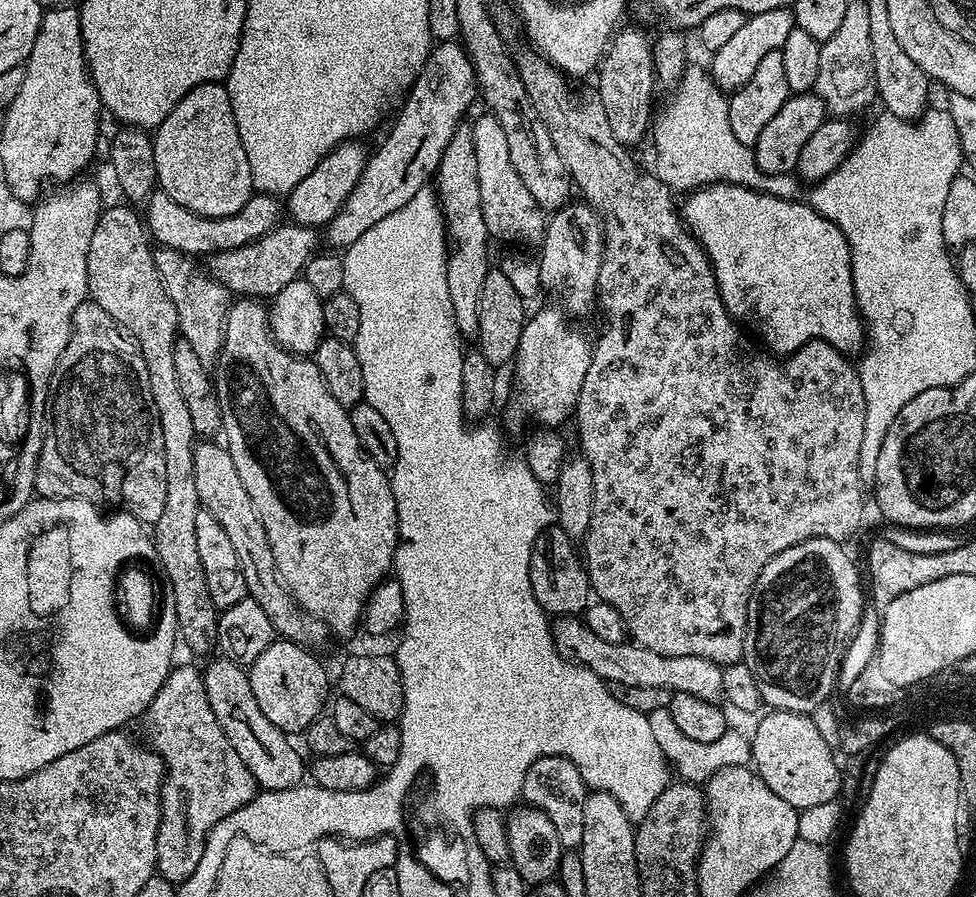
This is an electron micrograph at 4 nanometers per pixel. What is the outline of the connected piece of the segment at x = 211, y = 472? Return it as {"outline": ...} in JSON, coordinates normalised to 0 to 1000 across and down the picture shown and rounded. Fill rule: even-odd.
{"outline":[[[205,493],[199,502],[199,538],[203,545],[206,567],[219,573],[219,579],[227,585],[227,591],[232,591],[236,605],[244,616],[254,663],[260,667],[260,671],[264,671],[264,676],[268,676],[268,681],[273,689],[277,689],[277,698],[281,698],[284,710],[310,715],[310,709],[316,705],[317,692],[283,638],[281,613],[277,613],[273,586],[268,586],[268,577],[264,577],[264,569],[260,569],[260,560],[256,560],[256,551],[252,551],[252,542],[248,542],[248,532],[240,521],[240,511],[236,511],[228,494],[221,494],[225,493]]]}

